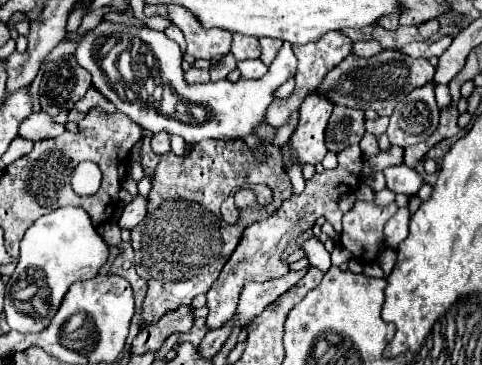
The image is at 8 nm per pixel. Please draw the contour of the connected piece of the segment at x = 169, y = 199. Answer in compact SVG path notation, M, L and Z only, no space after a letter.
M203 140L195 144L185 158L171 152L161 156L149 192L147 216L131 230L135 268L149 284L141 314L143 324L159 320L159 316L179 304L191 304L197 294L205 294L217 280L245 228L229 226L219 214L229 190L245 184L267 184L273 190L271 208L277 208L293 194L289 176L283 168L281 148L265 144L265 152L267 158L257 160L251 148L241 140L235 140L235 144Z

